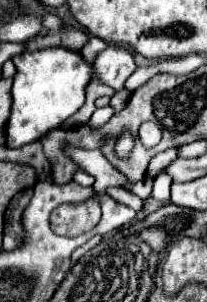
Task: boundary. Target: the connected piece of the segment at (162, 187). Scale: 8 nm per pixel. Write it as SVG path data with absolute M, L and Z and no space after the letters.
M164 173L160 177L156 177L154 179L154 191L150 197L160 201L160 203L168 203L170 201L170 183L172 183L172 179Z

